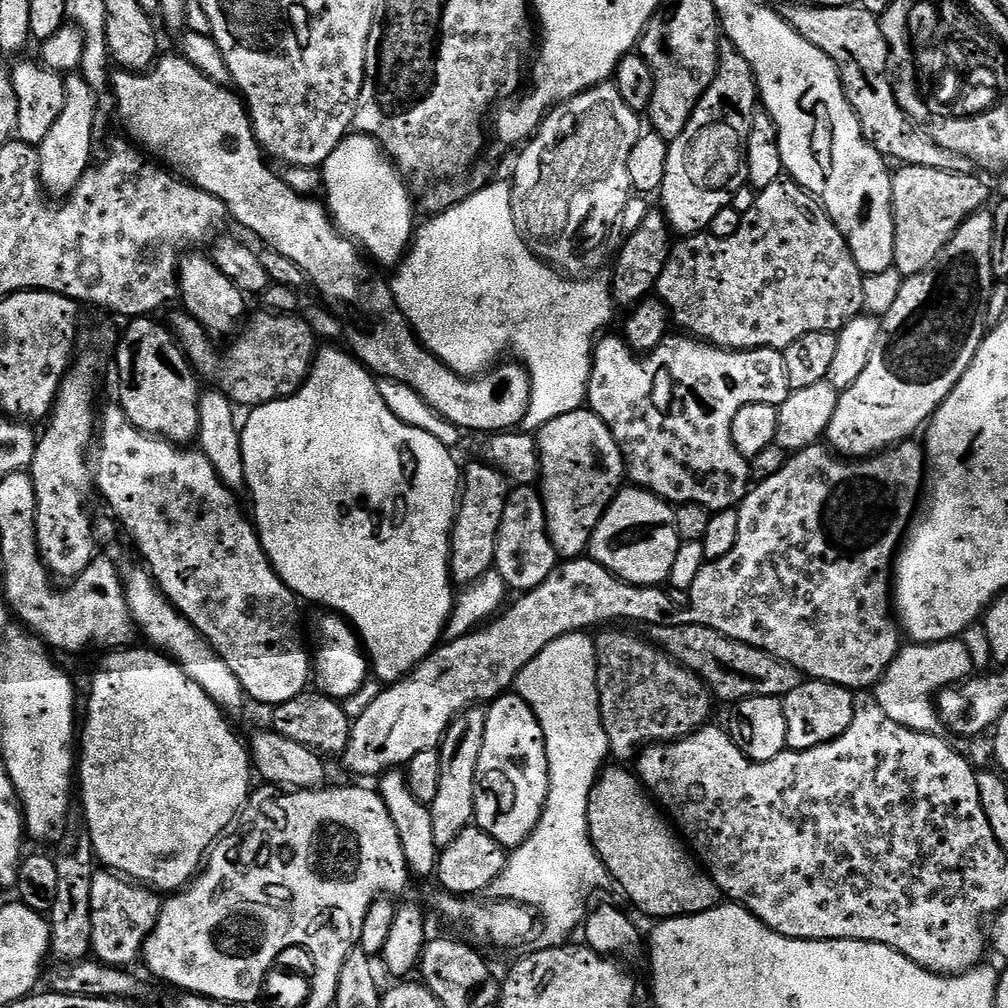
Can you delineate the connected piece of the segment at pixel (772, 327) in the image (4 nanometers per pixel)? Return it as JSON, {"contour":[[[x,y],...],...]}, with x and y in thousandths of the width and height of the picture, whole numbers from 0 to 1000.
{"contour":[[[785,177],[769,179],[764,185],[760,185],[750,195],[750,203],[738,214],[736,224],[732,232],[724,236],[712,236],[705,232],[691,232],[672,237],[667,244],[667,251],[661,260],[661,268],[651,281],[650,293],[661,303],[668,322],[680,330],[686,331],[689,336],[697,337],[703,341],[709,341],[712,345],[725,345],[727,349],[739,349],[749,345],[773,345],[775,347],[784,343],[784,339],[792,339],[805,329],[827,329],[839,324],[848,313],[858,309],[857,304],[857,275],[854,270],[839,236],[831,228],[831,224],[823,216],[823,212],[817,207],[817,203],[801,190],[798,186]]]}

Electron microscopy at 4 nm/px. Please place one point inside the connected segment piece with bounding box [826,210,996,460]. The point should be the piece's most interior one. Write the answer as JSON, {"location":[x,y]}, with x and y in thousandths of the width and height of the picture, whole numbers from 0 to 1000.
{"location":[922,335]}

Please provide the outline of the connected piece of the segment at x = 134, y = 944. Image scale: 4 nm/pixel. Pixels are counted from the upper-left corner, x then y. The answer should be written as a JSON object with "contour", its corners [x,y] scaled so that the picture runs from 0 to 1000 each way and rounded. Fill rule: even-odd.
{"contour":[[[96,863],[89,875],[91,948],[114,960],[126,961],[140,951],[143,936],[155,918],[160,890],[152,882],[110,863]]]}

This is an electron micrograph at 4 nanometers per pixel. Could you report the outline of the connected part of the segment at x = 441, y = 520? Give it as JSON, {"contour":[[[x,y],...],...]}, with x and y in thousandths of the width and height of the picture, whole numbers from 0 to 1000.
{"contour":[[[337,343],[321,344],[314,348],[302,382],[292,392],[261,401],[245,410],[246,418],[241,418],[238,426],[240,458],[244,458],[244,484],[247,489],[250,487],[250,500],[254,503],[252,519],[258,529],[258,537],[282,580],[294,588],[299,596],[318,599],[326,608],[340,611],[357,633],[368,659],[368,670],[374,671],[378,680],[384,681],[407,670],[434,643],[441,630],[444,614],[448,611],[448,523],[452,520],[454,493],[458,487],[458,464],[452,461],[448,453],[449,445],[435,438],[431,431],[423,431],[423,427],[415,427],[399,419],[399,415],[395,415],[391,407],[383,403],[383,395],[379,395],[374,374],[348,348],[340,344],[333,345]]]}

